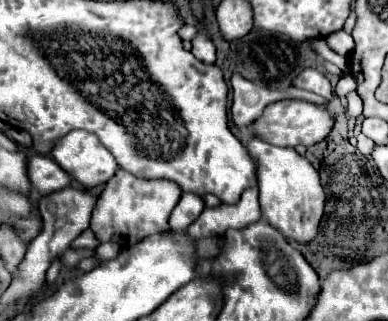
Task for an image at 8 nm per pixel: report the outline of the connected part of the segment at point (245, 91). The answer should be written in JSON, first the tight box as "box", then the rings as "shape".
{"box":[232,74,326,130],"shape":[[[240,74],[232,76],[232,90],[234,90],[234,102],[232,102],[232,122],[238,130],[246,130],[262,110],[278,100],[301,99],[318,105],[325,105],[326,101],[313,93],[304,92],[298,88],[288,88],[282,92],[274,92],[268,88],[258,88],[256,84],[244,80]]]}

